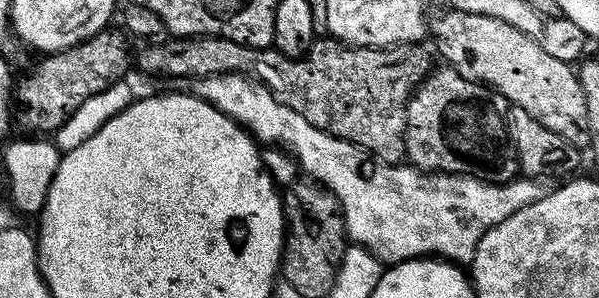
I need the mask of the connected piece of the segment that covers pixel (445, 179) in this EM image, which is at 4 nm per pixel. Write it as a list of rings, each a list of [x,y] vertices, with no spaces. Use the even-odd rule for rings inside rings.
[[[212,75],[206,79],[196,80],[191,91],[227,117],[231,117],[240,127],[244,127],[258,144],[276,145],[288,151],[296,159],[298,168],[304,174],[306,171],[317,182],[314,184],[330,191],[341,202],[341,216],[345,218],[346,236],[356,246],[369,248],[369,252],[385,265],[426,257],[447,259],[458,265],[472,264],[479,241],[492,227],[499,225],[499,221],[511,217],[511,213],[531,205],[543,194],[542,184],[536,179],[518,177],[510,183],[484,183],[481,179],[472,179],[464,175],[426,173],[412,165],[383,163],[380,159],[373,158],[362,147],[356,147],[354,143],[343,141],[323,129],[315,129],[311,121],[299,117],[295,109],[287,109],[287,105],[278,101],[267,87],[254,82],[247,75]]]

